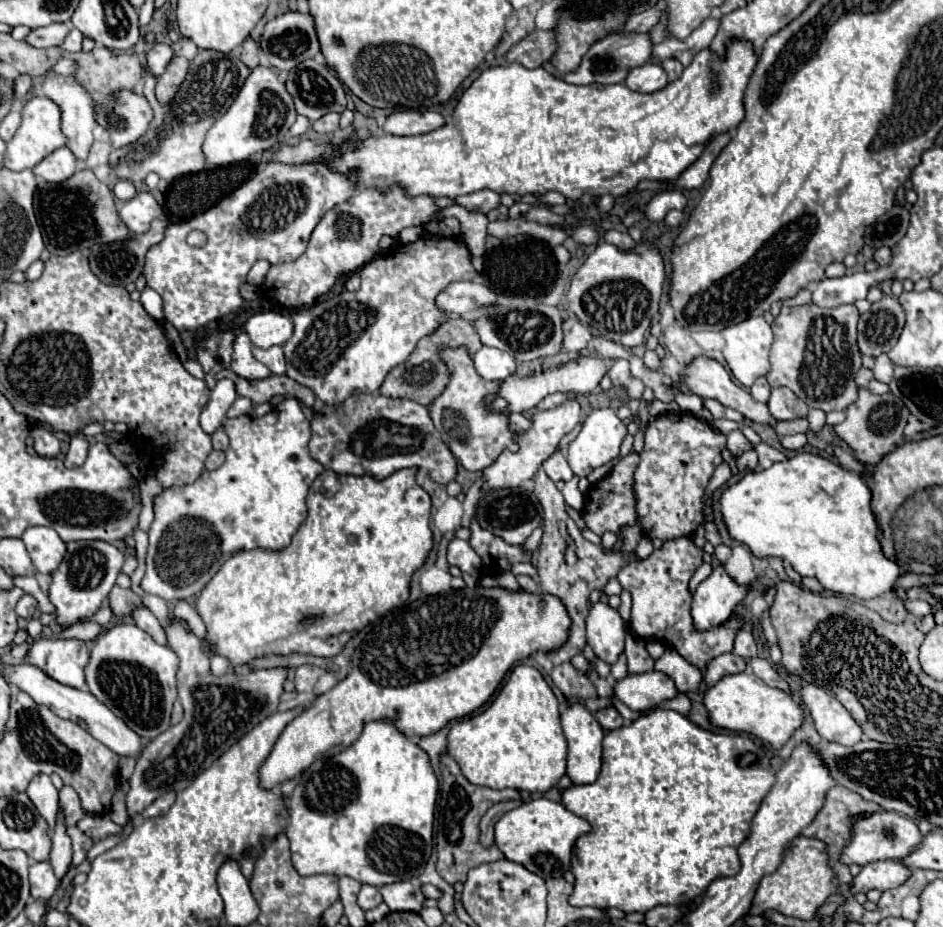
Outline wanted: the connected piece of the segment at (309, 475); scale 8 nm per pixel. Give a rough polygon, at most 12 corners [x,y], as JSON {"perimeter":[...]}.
{"perimeter":[[296,398],[230,418],[218,470],[154,496],[142,588],[196,596],[284,550],[324,466]]}

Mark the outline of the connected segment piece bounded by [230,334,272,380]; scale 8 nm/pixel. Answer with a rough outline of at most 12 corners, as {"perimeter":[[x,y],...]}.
{"perimeter":[[246,334],[234,340],[230,368],[246,380],[272,374],[252,356]]}

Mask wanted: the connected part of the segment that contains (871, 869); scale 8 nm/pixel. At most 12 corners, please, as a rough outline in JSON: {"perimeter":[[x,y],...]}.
{"perimeter":[[898,860],[870,862],[848,892],[898,888],[912,872]]}

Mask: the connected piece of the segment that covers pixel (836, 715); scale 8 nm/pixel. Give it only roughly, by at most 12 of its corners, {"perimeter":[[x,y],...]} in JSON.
{"perimeter":[[814,684],[802,686],[818,734],[852,746],[862,728],[850,712]]}

